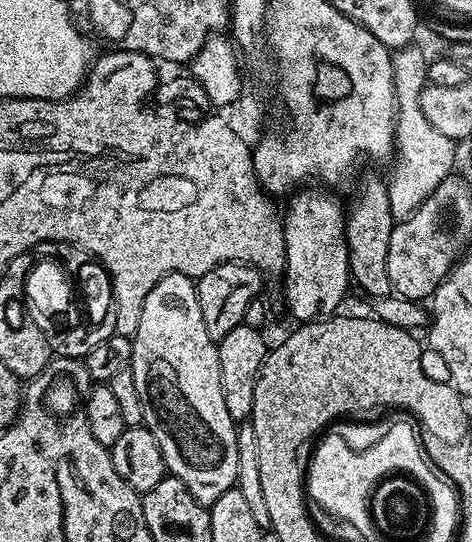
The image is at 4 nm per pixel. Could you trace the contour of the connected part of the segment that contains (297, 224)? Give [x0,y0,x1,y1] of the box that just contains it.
[283,190,350,323]

